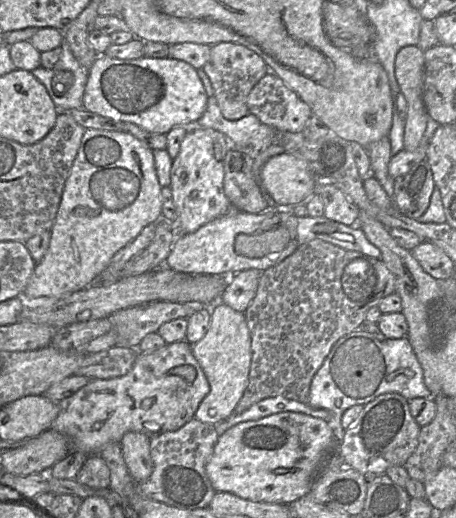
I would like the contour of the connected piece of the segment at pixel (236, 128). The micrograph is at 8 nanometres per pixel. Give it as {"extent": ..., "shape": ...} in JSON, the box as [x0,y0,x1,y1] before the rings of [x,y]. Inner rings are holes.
{"extent":[195,69,305,158],"shape":[[[197,69],[198,74],[202,77],[204,82],[204,89],[207,94],[207,107],[202,116],[195,122],[195,127],[212,128],[223,133],[230,141],[232,147],[248,153],[253,158],[272,145],[278,145],[284,147],[286,151],[291,151],[291,148],[297,148],[305,140],[302,131],[301,132],[288,132],[284,130],[278,130],[271,126],[262,123],[254,114],[248,113],[237,120],[229,120],[222,115],[222,112],[218,106],[217,100],[214,96],[214,91],[211,82],[207,74],[203,69]]]}

